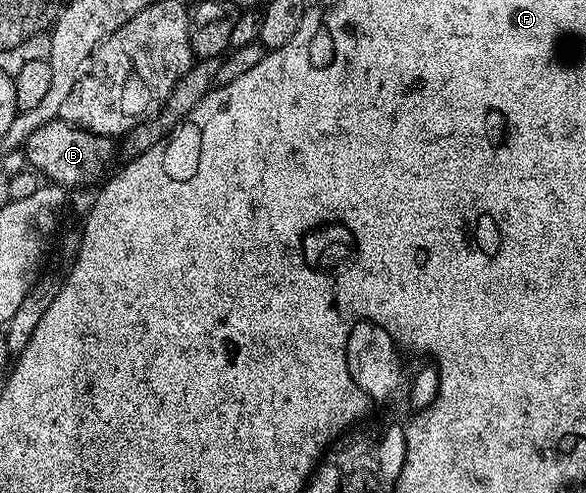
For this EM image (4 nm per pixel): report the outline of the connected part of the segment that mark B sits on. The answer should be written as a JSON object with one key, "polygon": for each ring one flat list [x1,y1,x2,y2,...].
{"polygon":[[58,118,47,122,47,126,39,126,39,130,35,130,35,134,31,134,31,138,25,140,23,151,30,169,38,168,49,179,46,181,72,190,80,184,100,185,110,175,113,144,114,141,110,137,89,132]]}

